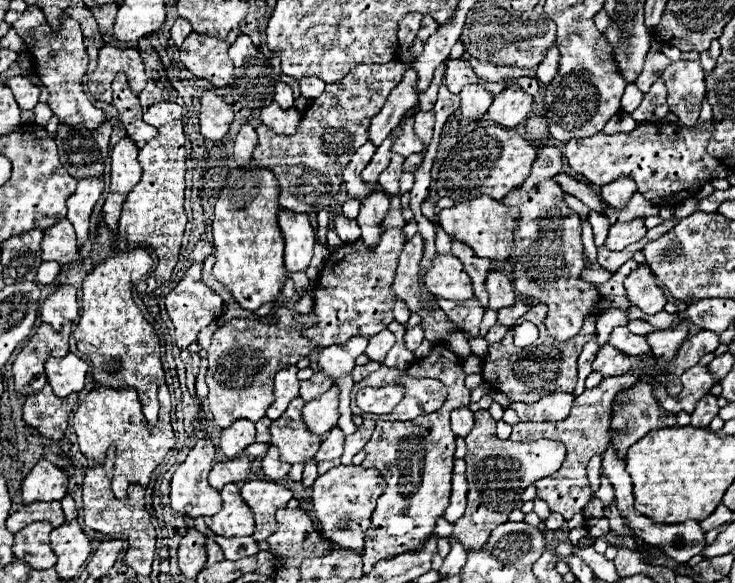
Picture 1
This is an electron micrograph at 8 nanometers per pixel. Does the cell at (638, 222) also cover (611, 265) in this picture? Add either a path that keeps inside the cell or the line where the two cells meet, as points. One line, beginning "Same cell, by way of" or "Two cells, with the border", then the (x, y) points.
Two cells, with the border (605, 244), (606, 248), (612, 249), (613, 251), (622, 251), (623, 249), (625, 249), (625, 247), (627, 247)

